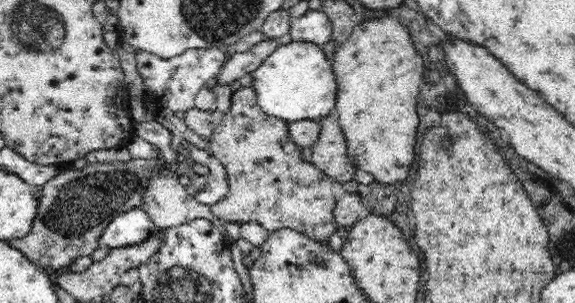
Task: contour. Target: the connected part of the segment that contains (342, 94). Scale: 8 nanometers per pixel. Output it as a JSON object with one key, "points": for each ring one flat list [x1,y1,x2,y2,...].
{"points":[[390,16,360,21,346,41,337,45,331,71,334,72,335,85,338,88,333,113,342,128,343,145,348,159,354,159,358,169,370,173,380,183,406,183,410,165,416,155,416,105,422,79,422,57,414,49,406,26]]}

